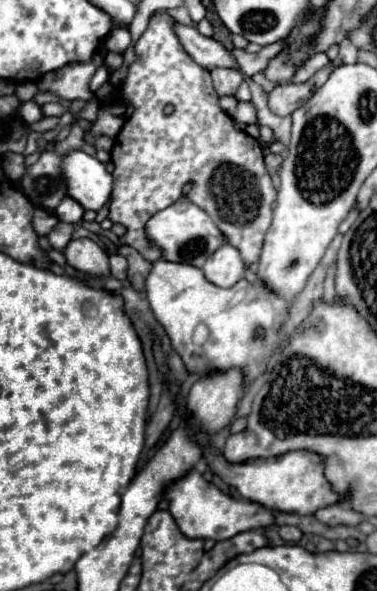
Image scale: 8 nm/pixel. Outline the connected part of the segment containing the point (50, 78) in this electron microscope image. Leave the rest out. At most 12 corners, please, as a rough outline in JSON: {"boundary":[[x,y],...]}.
{"boundary":[[104,53],[46,73],[38,89],[66,101],[90,101],[90,79]]}

